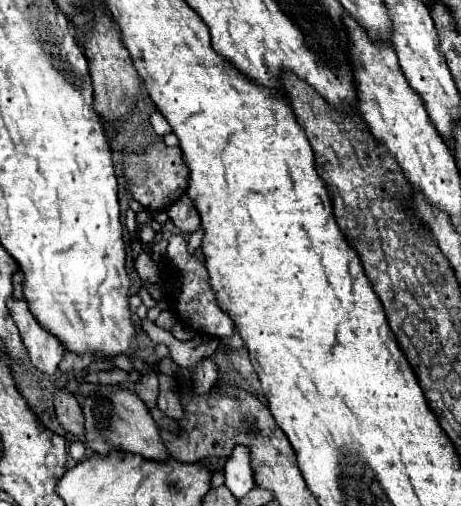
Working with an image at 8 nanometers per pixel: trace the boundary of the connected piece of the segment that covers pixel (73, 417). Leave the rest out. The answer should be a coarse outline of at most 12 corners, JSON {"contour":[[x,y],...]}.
{"contour":[[56,391],[54,407],[60,425],[84,439],[82,407],[70,393]]}

